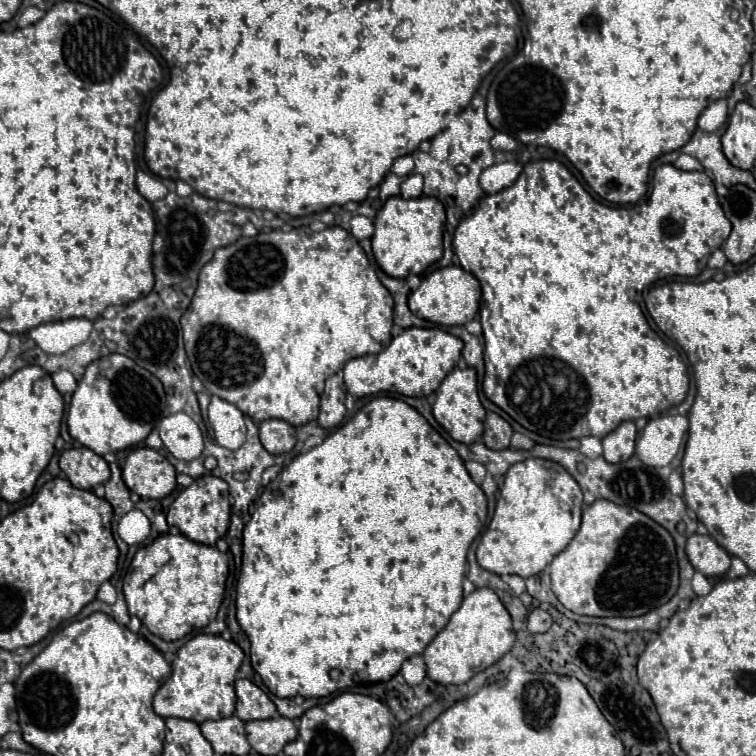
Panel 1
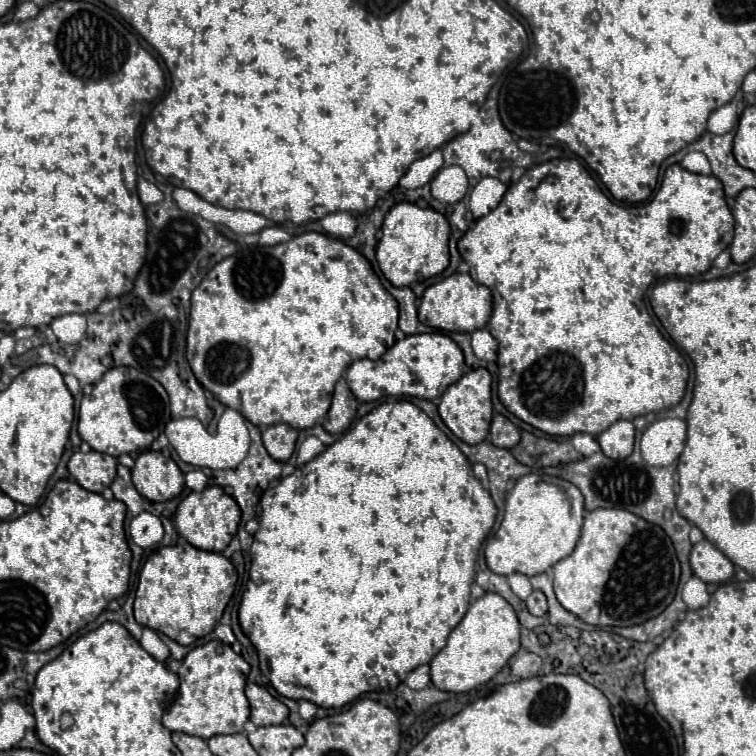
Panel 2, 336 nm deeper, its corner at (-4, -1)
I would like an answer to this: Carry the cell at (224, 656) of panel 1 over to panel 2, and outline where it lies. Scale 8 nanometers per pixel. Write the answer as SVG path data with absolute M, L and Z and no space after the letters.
M210 641L192 649L178 669L180 687L174 705L163 715L164 727L202 739L210 739L220 733L242 733L242 727L250 717L248 699L244 695L248 673L250 665L244 657L234 653L232 647L222 641Z

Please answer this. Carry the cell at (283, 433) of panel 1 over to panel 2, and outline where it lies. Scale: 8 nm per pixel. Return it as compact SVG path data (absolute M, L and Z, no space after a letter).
M286 423L270 425L262 431L264 447L276 461L288 461L292 457L296 439L298 439L298 431Z

